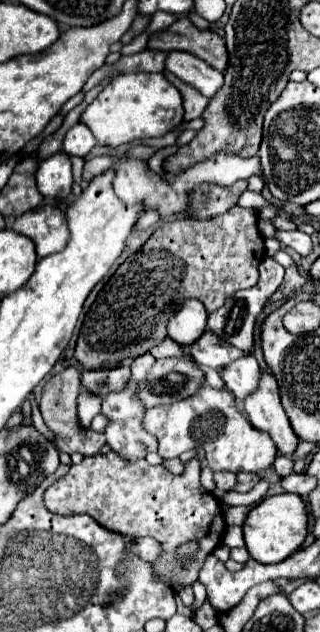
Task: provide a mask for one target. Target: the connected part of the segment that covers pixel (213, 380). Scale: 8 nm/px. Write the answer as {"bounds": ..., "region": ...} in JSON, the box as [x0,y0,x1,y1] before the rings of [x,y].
{"bounds":[200,365,224,389],"region":[[[200,365],[200,369],[202,369],[202,373],[204,373],[204,377],[206,377],[206,383],[208,383],[210,387],[216,387],[216,389],[222,389],[222,387],[224,387],[224,381],[220,379],[218,371],[208,369],[208,367],[202,367],[202,365]]]}

